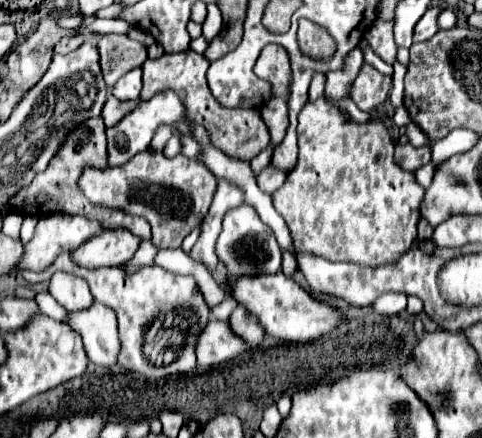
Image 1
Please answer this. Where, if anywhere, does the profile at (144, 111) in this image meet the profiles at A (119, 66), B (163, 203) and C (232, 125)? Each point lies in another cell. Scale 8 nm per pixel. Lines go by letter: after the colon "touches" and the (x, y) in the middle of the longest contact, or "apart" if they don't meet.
A: apart
B: touches (130, 159)
C: touches (175, 93)

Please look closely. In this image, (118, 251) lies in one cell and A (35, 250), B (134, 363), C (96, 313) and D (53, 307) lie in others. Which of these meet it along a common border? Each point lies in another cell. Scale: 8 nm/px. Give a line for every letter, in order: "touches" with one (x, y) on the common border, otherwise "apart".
A: touches (85, 240)
B: touches (90, 269)
C: apart
D: apart

